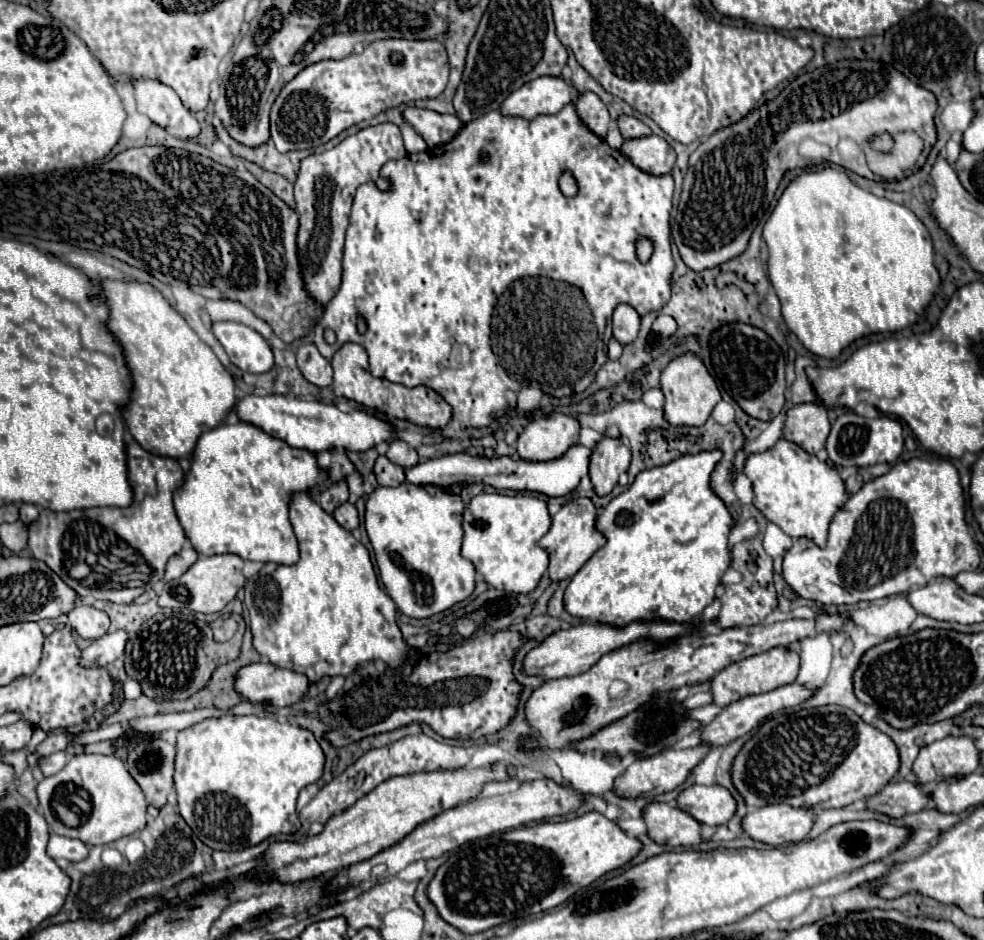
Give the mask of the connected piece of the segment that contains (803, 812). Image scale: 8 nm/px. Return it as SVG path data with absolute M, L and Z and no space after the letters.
M782 802L748 812L742 820L742 828L750 838L758 842L782 846L806 840L814 820L816 816L810 808L794 808Z

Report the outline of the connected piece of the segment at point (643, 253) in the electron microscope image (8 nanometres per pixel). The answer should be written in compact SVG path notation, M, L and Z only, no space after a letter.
M638 238L638 240L636 240L636 254L638 254L640 262L650 260L650 256L652 256L652 248L654 248L654 244L652 244L650 238Z

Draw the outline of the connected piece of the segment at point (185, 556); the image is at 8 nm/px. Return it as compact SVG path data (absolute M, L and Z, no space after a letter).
M186 544L184 548L182 548L182 552L180 554L176 554L176 556L172 556L170 560L168 560L168 566L166 566L166 576L164 576L164 580L174 580L174 578L180 578L194 562L198 560L198 552L190 546L190 544Z

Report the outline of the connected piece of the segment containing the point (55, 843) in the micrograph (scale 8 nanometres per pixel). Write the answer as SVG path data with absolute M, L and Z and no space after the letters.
M50 834L50 842L48 842L48 854L54 860L66 858L70 862L78 862L84 860L88 856L88 846L76 838L66 838L66 836L58 836L58 834Z

